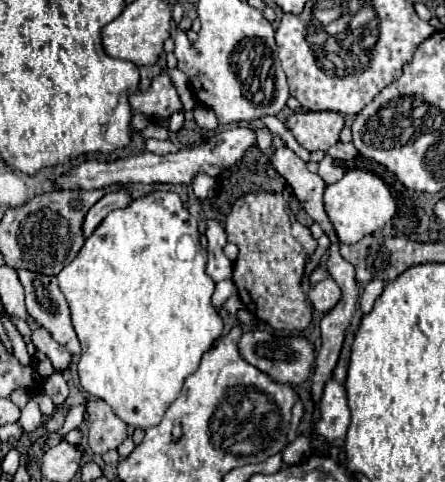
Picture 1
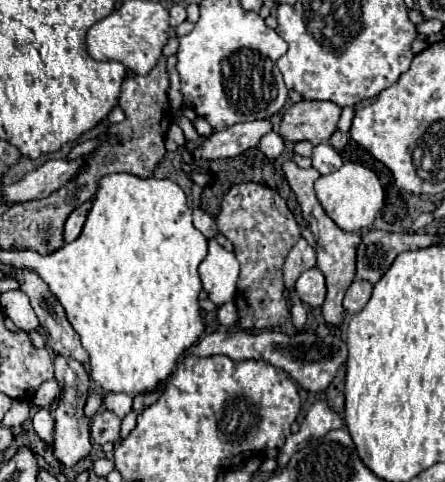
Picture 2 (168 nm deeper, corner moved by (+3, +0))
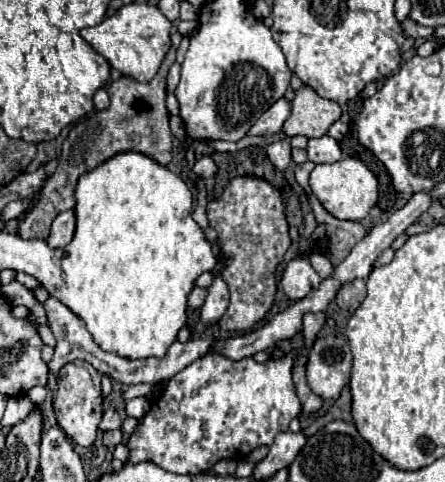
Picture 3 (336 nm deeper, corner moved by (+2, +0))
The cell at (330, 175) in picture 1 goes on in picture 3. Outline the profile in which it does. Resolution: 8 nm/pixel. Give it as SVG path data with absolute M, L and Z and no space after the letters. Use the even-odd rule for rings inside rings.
M325 135L325 137L309 141L309 145L307 145L307 157L315 165L337 163L341 159L341 149L339 149L339 143L335 139Z

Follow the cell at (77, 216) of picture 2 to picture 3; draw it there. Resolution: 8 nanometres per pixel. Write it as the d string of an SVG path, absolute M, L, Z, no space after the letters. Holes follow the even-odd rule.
M69 209L55 217L47 243L51 247L65 247L73 239L73 235L75 235L75 211Z

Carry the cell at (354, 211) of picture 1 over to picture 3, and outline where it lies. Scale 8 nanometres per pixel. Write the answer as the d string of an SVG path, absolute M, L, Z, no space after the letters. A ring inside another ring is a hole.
M353 157L341 159L331 165L317 165L311 173L311 191L317 195L321 205L337 219L341 221L361 221L369 215L371 207L377 203L379 191L377 191L377 177L359 161Z

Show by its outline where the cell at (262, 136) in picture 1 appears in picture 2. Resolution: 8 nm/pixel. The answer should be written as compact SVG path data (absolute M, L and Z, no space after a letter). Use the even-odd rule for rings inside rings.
M268 133L262 137L258 149L268 157L268 159L278 159L282 153L284 153L284 139L278 135L278 133Z

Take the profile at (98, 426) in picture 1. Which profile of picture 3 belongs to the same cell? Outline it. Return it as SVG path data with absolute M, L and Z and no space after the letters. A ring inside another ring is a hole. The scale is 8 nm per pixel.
M107 409L107 411L103 413L103 419L101 419L101 423L99 423L99 429L101 429L103 433L121 429L121 415L119 415L117 411L113 411L113 409Z

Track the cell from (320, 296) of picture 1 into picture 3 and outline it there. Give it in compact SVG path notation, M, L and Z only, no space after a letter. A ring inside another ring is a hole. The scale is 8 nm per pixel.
M303 257L303 259L293 259L287 263L285 271L283 271L283 279L281 279L281 285L283 285L283 291L289 299L297 301L297 299L303 299L307 297L311 291L315 291L319 285L321 285L321 277L319 273L311 267L309 259Z

